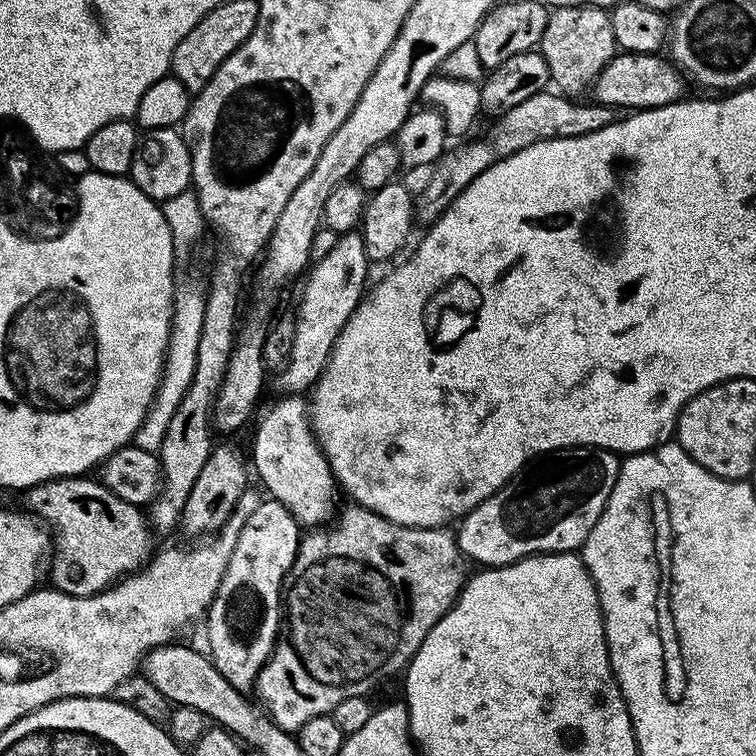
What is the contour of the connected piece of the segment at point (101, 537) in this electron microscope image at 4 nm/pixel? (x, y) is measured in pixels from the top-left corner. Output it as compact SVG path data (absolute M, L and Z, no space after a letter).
M87 475L63 476L57 480L47 480L27 489L27 511L39 518L50 529L54 547L50 552L52 569L47 569L46 576L51 587L57 592L65 592L71 596L97 596L113 587L121 578L143 569L153 555L152 540L154 533L148 526L145 513L137 505L124 502L117 494L111 492L99 479L94 480Z

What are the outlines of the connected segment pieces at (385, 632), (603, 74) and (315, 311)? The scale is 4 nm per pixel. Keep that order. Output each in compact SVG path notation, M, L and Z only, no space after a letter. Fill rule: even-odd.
M349 503L349 508L341 507L334 522L327 526L321 526L309 531L300 541L300 549L296 551L294 562L284 579L284 591L282 593L282 627L276 644L272 647L272 653L267 662L262 666L260 677L256 679L255 691L260 692L264 699L263 707L267 715L282 730L295 733L302 726L302 722L310 722L310 718L327 716L345 698L355 696L368 696L371 688L379 680L387 676L403 673L412 656L422 646L428 631L441 620L456 605L456 599L468 582L470 575L470 561L460 549L460 543L456 541L455 535L447 527L438 528L411 528L405 524L396 524L393 520L387 520L385 516L379 516L368 508L361 508L359 504Z
M617 51L615 58L606 62L604 69L598 74L595 84L590 89L590 96L597 104L605 105L613 110L643 110L661 108L667 104L676 104L685 99L689 81L683 72L672 63L671 59L654 52Z
M353 230L337 235L333 240L336 241L329 246L328 253L317 264L315 261L307 273L308 281L296 308L296 325L292 328L288 361L276 376L276 384L281 388L279 391L290 396L307 393L319 382L324 367L332 357L337 338L366 295L364 283L368 280L370 261L364 252L361 233Z

